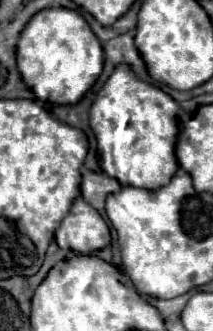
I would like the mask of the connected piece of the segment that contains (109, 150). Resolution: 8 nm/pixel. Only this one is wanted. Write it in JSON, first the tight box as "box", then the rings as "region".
{"box":[90,65,178,189],"region":[[[118,65],[114,73],[108,77],[104,87],[98,91],[92,107],[90,107],[90,127],[98,141],[98,161],[106,175],[120,181],[120,185],[132,185],[132,187],[146,187],[146,189],[158,189],[166,185],[172,175],[178,169],[178,161],[174,155],[176,135],[178,135],[178,103],[164,93],[160,87],[150,85],[132,71],[130,65]]]}

